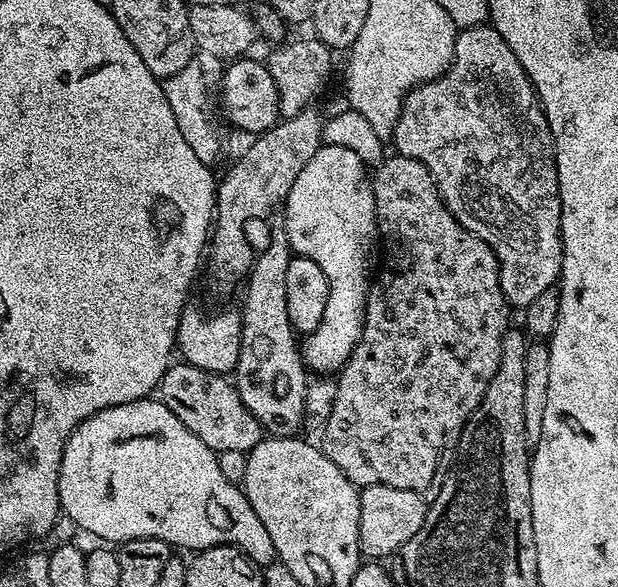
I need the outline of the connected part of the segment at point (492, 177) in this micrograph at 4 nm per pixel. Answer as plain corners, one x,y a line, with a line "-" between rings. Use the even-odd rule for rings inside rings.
490,23
478,24
472,28
464,28
455,37
455,49
451,64
440,74
436,80
430,80
424,84
418,84
403,99
403,109
395,123
393,141
394,151
405,158
413,158
421,162
429,170
431,177
435,179
435,185
439,196
443,199
443,205
477,238
481,238
493,250
493,254
499,263
499,281
501,290
505,294
508,305
512,309
522,310
533,302
533,298
545,294
545,290
555,288
559,271
563,265
563,239
561,238
561,198
559,197
559,183
557,182
557,166
555,165
555,143
551,137
551,131
547,125
547,116
543,112
538,96
531,79
525,74
521,62
517,62
517,54
509,50
509,42
501,38
501,34

